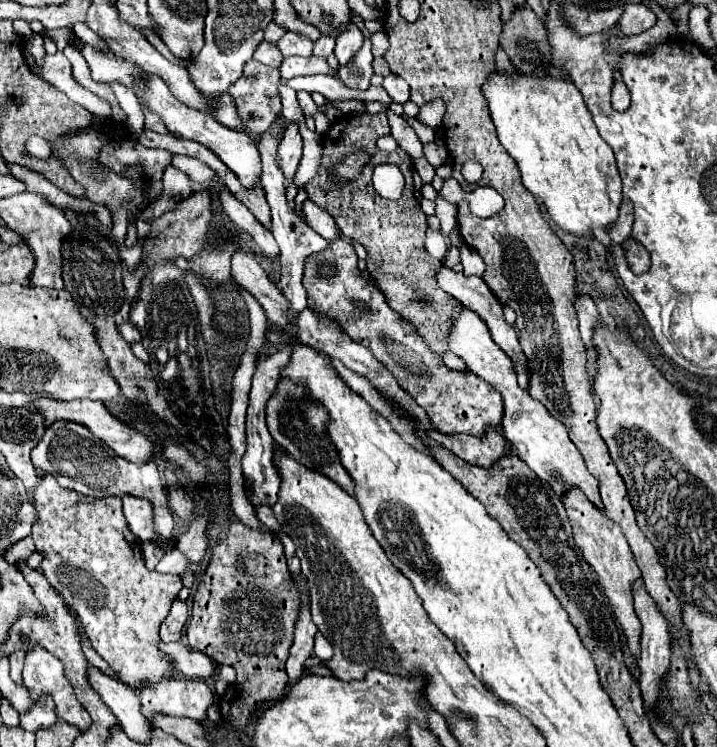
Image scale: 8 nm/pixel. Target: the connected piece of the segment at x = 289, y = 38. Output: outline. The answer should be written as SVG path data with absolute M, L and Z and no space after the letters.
M290 31L276 43L276 47L280 49L280 53L282 53L284 57L292 57L292 55L310 57L310 55L312 55L312 41L302 39L300 35L294 35L294 33L290 33Z

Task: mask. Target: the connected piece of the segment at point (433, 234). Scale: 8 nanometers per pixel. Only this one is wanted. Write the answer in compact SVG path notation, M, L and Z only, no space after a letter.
M428 229L426 233L426 251L430 255L434 255L436 259L444 259L446 253L448 253L448 243L444 239L444 235L440 231L434 231L434 229Z

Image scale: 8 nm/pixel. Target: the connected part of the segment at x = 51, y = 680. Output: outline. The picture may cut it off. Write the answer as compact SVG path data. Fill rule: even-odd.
M34 645L26 653L22 677L32 699L40 693L50 693L54 697L58 719L80 727L80 731L90 727L90 715L78 703L74 689L66 681L62 663L52 653L44 651L44 647Z

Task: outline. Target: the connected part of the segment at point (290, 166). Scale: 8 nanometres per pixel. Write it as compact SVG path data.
M291 121L288 127L286 127L286 133L284 133L284 139L278 147L278 155L280 155L280 167L286 175L286 181L288 185L292 185L292 177L294 177L299 162L302 158L303 139L299 133L297 123Z

